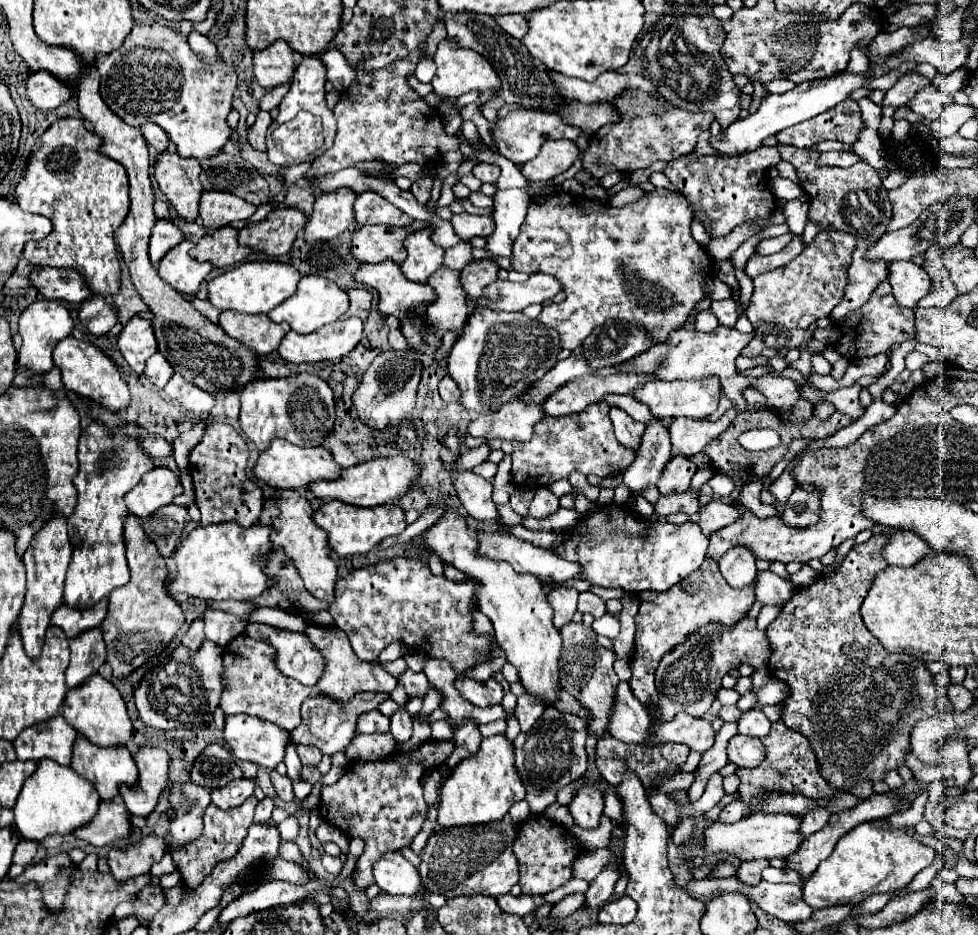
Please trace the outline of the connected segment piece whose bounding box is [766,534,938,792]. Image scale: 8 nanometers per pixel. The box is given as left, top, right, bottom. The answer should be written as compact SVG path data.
M872 536L864 544L856 544L840 570L834 576L818 576L808 588L798 588L794 596L784 604L778 618L768 626L766 636L770 640L770 674L788 684L790 694L784 698L782 720L788 728L798 730L812 744L820 774L838 792L850 792L858 782L884 780L886 772L898 770L906 762L908 738L916 720L932 718L936 710L936 684L922 660L908 654L884 652L882 644L870 634L860 616L860 604L870 590L874 576L888 564L882 558L884 536Z

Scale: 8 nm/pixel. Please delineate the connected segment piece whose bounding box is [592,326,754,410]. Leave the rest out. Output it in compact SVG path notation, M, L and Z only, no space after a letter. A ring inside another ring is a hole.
M718 326L714 332L696 332L696 330L686 330L686 328L678 328L674 332L670 332L666 342L654 344L652 348L648 348L648 352L642 352L640 356L636 356L636 360L628 360L628 364L620 364L620 368L600 368L600 372L592 372L592 376L610 376L610 374L618 374L618 372L640 372L640 374L648 374L654 376L658 380L700 380L706 376L718 376L722 382L722 390L726 394L726 398L734 404L736 410L746 410L746 398L742 396L742 390L750 386L750 378L744 378L736 372L734 360L740 356L740 350L744 346L748 346L748 342L752 340L754 334L742 334L736 328L724 328Z

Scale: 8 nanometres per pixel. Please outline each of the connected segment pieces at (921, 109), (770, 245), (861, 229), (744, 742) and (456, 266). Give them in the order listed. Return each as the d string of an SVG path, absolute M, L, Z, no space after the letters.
M928 86L928 88L920 90L908 106L910 106L912 112L924 116L926 122L934 122L934 120L940 118L942 110L944 110L946 106L950 106L950 104L954 104L954 98L952 98L952 96L948 96L948 94L946 94L944 90L940 90L940 88Z
M792 232L784 234L784 236L778 236L778 238L770 238L770 240L762 240L756 248L756 254L762 254L762 256L768 256L768 254L776 254L780 252L782 248L786 248L790 244L790 240L794 238Z
M778 144L776 148L782 160L788 160L796 168L802 188L812 198L808 220L816 222L820 230L844 230L852 232L856 238L880 238L886 232L888 220L892 218L892 204L888 204L888 192L882 186L882 178L870 164L860 160L850 168L818 168L818 152L784 144Z
M736 734L728 742L728 760L738 768L752 768L764 760L764 746L758 738Z
M460 242L454 248L446 248L444 254L444 264L452 270L462 270L468 262L472 260L472 244L470 242Z

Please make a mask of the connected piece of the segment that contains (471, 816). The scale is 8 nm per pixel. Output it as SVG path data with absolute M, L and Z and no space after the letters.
M504 734L490 736L482 740L476 756L460 762L450 774L450 778L446 778L440 794L440 808L436 820L442 828L496 822L502 820L504 814L508 814L514 802L524 800L524 794L524 784L514 766L512 744L506 740Z

